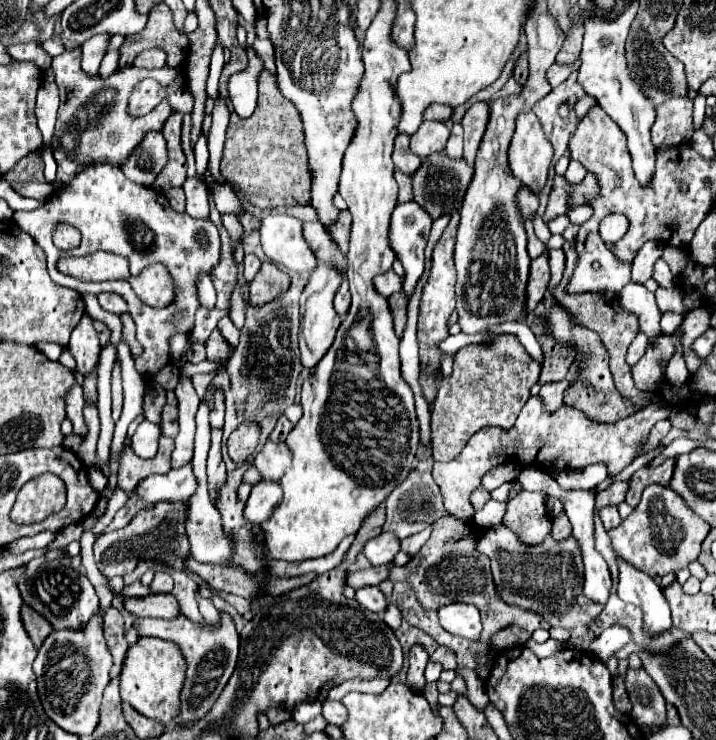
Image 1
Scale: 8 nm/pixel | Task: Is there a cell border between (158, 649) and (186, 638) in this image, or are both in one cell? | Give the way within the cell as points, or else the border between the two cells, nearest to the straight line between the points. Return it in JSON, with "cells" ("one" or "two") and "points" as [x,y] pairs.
{"cells":"two","points":[[140,636],[157,637],[166,641],[173,641],[176,645],[179,645],[187,665],[184,686],[180,691],[180,700]]}

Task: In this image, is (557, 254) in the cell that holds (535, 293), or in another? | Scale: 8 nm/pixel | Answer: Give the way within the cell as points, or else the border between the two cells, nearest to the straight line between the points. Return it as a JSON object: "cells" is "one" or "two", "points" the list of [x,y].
{"cells":"two","points":[[547,252],[548,265],[550,266],[551,271],[551,281],[549,284],[548,291]]}

